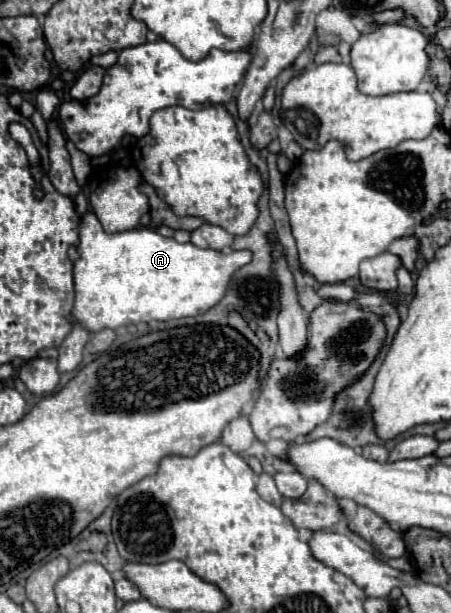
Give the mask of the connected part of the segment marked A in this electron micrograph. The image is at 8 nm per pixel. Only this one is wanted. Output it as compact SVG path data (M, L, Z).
M93 212L83 214L79 238L79 260L73 264L75 304L71 310L71 318L89 332L99 332L103 328L115 330L119 326L149 320L177 320L187 316L199 316L225 296L233 272L251 262L251 252L247 250L217 252L211 248L197 248L191 242L179 244L175 238L165 238L157 234L155 228L133 228L109 234L103 230L101 222Z

